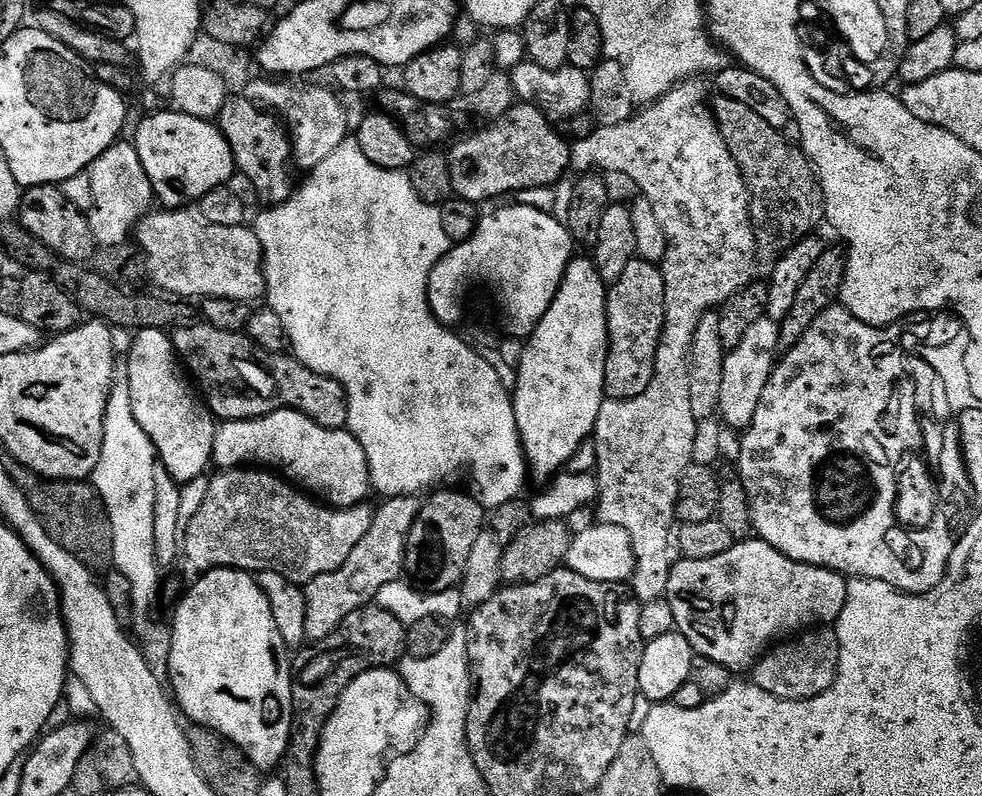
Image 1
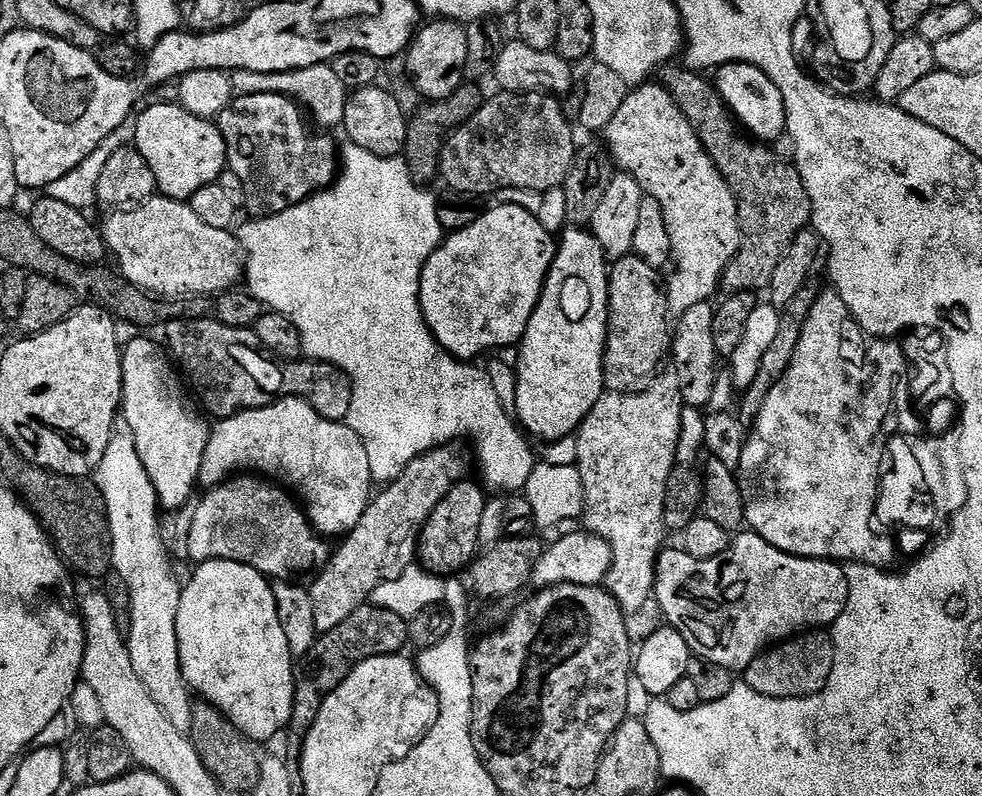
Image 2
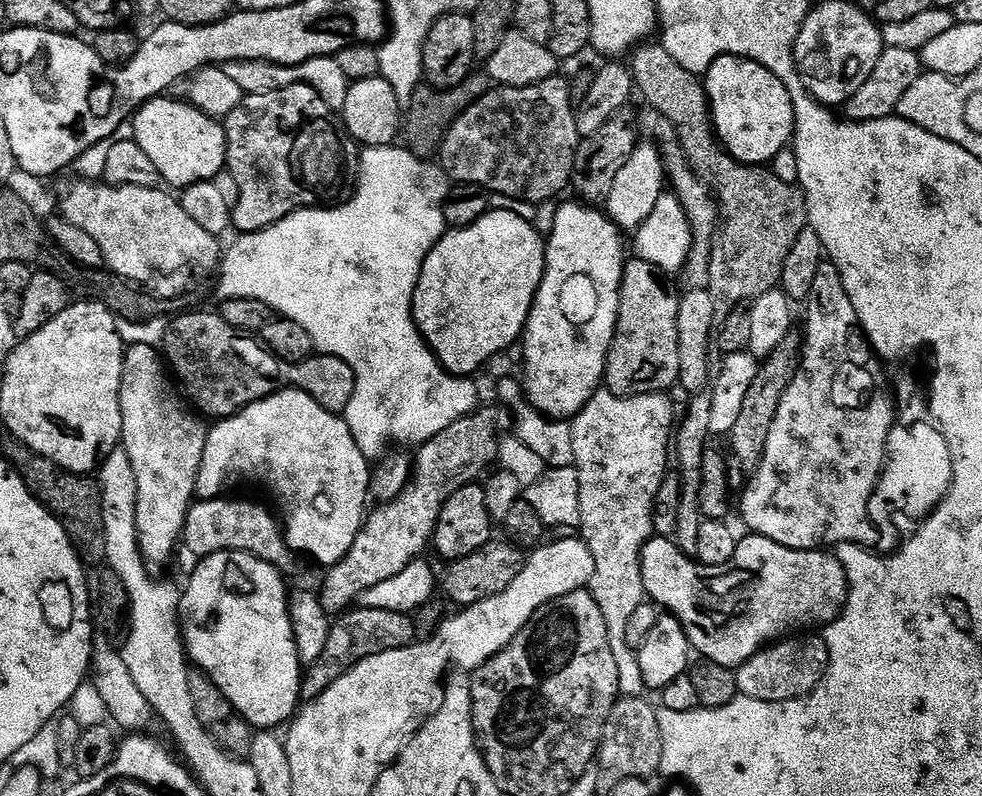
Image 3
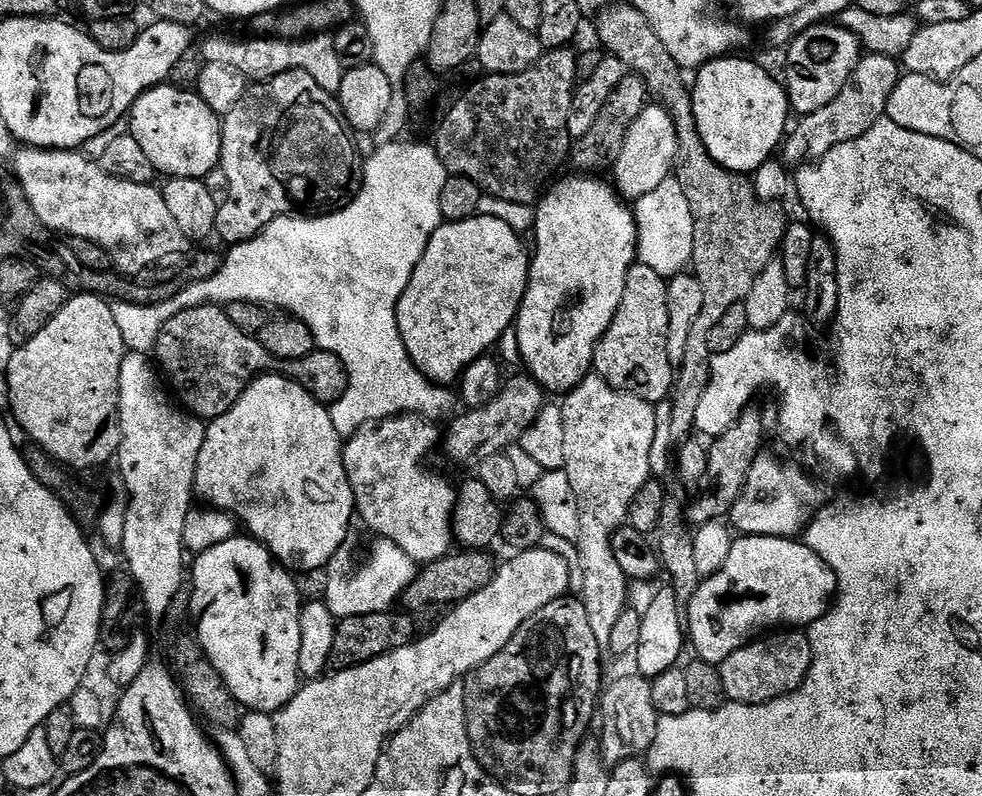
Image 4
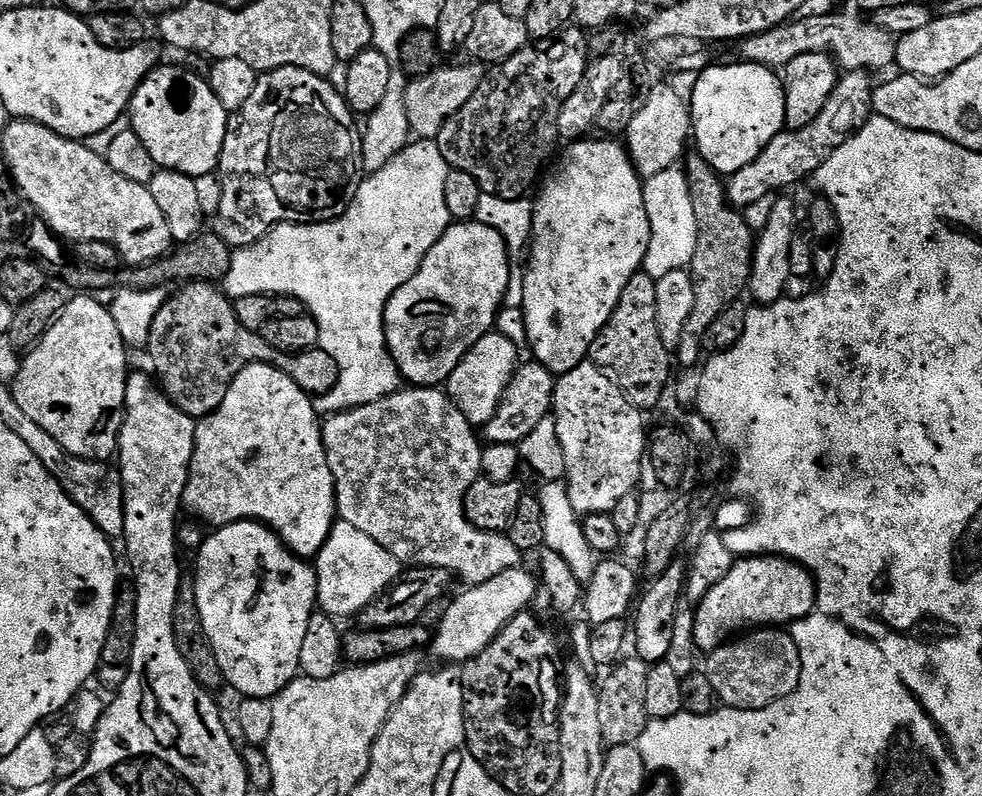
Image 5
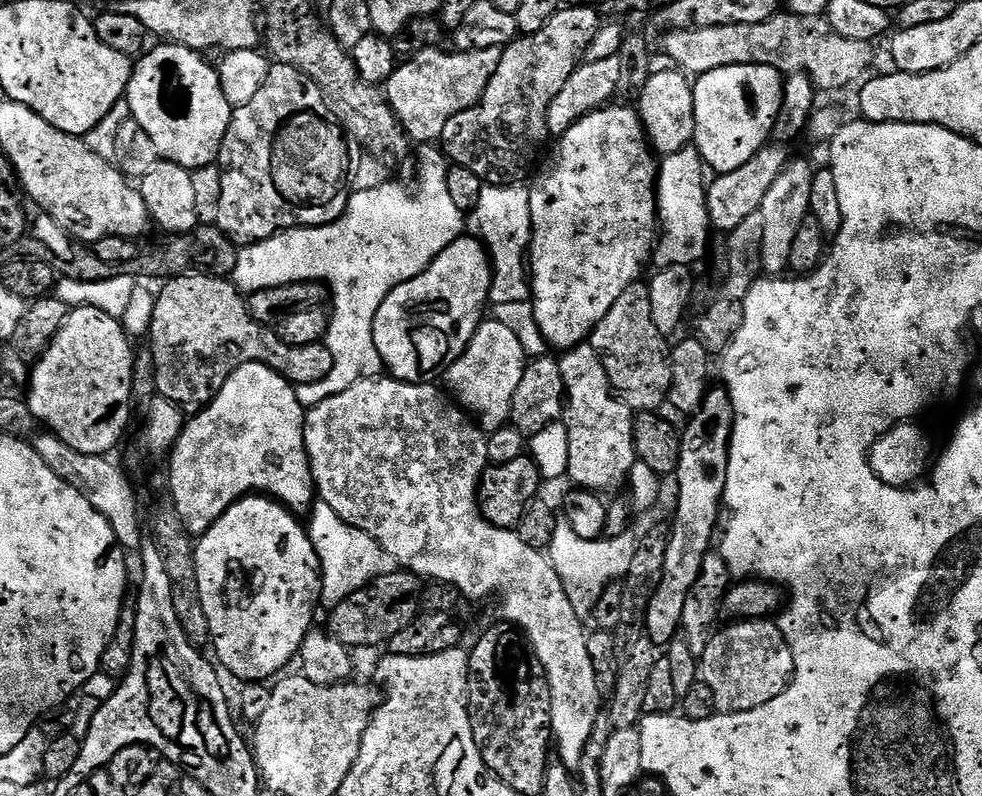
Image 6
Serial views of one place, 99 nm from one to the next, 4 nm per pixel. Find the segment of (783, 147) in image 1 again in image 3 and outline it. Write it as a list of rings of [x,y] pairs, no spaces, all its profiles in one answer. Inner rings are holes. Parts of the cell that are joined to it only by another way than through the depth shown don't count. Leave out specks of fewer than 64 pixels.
[[[645,42],[639,45],[631,53],[630,67],[635,91],[639,95],[640,92],[644,95],[647,107],[651,111],[662,114],[671,122],[672,128],[676,131],[676,143],[683,150],[692,173],[702,177],[716,198],[719,224],[712,242],[706,290],[714,302],[717,321],[725,320],[730,313],[757,300],[762,294],[773,291],[779,285],[786,254],[790,254],[790,246],[794,246],[798,234],[802,234],[802,230],[808,227],[808,207],[804,201],[804,194],[795,183],[782,182],[767,167],[759,164],[742,164],[739,160],[735,160],[731,151],[716,141],[716,136],[712,133],[714,117],[701,77],[690,70],[682,70],[682,66],[678,66],[678,62],[674,62],[674,58],[666,54],[663,44]]]

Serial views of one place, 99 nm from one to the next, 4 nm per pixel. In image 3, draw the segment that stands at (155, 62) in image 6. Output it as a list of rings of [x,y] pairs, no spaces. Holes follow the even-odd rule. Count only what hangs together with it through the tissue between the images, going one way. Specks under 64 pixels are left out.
[[[168,99],[149,100],[135,113],[132,120],[132,136],[136,144],[142,146],[142,150],[146,150],[150,162],[154,162],[154,167],[158,170],[161,181],[169,189],[183,190],[189,188],[191,184],[200,184],[203,180],[215,181],[217,174],[225,171],[228,163],[228,143],[223,123],[202,114],[202,110],[198,110],[183,99],[180,99],[181,101]]]

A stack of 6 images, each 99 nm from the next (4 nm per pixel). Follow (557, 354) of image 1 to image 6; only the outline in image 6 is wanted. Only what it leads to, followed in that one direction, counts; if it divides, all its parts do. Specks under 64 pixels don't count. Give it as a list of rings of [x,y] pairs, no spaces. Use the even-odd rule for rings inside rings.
[[[605,106],[591,112],[589,116],[583,116],[582,119],[566,134],[559,137],[560,153],[556,156],[556,165],[552,172],[545,176],[537,175],[535,177],[536,185],[531,185],[528,197],[530,198],[530,218],[532,219],[532,243],[530,245],[530,283],[532,286],[531,305],[534,310],[534,318],[538,318],[538,330],[546,338],[546,342],[553,349],[567,350],[576,348],[585,343],[591,337],[592,332],[606,318],[610,306],[618,302],[622,290],[626,286],[637,283],[644,272],[644,267],[650,264],[654,256],[654,241],[658,236],[658,217],[656,214],[656,177],[658,175],[658,160],[654,155],[654,149],[648,143],[648,136],[644,132],[644,123],[640,121],[639,111],[632,108],[612,108]]]

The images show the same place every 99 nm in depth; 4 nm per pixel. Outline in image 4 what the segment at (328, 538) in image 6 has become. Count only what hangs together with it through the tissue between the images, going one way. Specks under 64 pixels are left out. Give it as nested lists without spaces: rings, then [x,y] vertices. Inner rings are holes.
[[[380,538],[375,542],[377,544],[373,546],[368,561],[352,577],[343,576],[340,572],[329,571],[327,573],[327,575],[329,574],[328,585],[324,588],[322,599],[324,605],[330,610],[330,614],[336,616],[337,621],[362,614],[378,614],[389,611],[395,605],[392,603],[395,600],[397,603],[403,597],[410,582],[414,582],[418,565],[410,558],[410,554],[406,554],[397,544],[389,540]]]

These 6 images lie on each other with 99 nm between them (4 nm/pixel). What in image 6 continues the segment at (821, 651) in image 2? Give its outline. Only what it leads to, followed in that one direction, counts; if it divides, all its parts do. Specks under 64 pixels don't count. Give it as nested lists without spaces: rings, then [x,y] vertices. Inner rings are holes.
[[[771,619],[742,620],[722,628],[713,631],[706,650],[698,658],[699,679],[710,686],[717,713],[760,710],[783,688],[787,678],[796,675],[794,654],[779,623]]]

